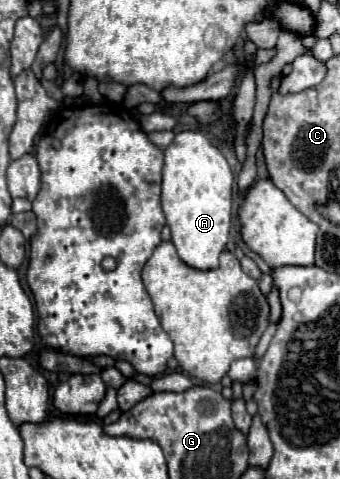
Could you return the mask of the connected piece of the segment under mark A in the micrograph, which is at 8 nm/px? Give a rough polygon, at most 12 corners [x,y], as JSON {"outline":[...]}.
{"outline":[[201,132],[165,150],[161,208],[195,270],[219,266],[233,174]]}

